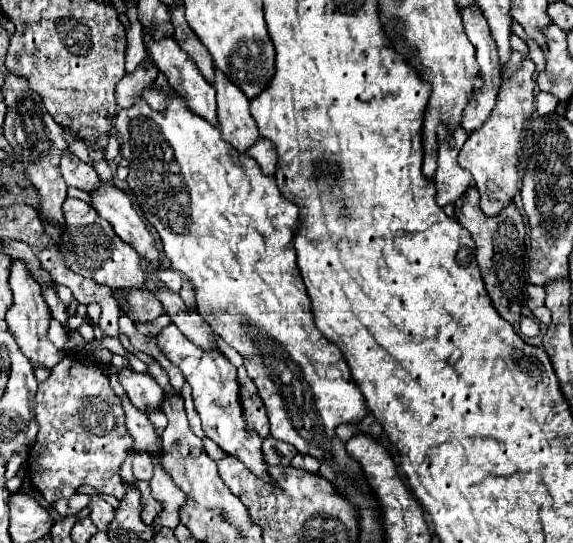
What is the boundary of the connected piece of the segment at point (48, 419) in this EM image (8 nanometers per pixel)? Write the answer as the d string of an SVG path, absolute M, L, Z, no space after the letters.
M66 354L64 360L50 370L50 376L40 382L34 402L34 414L40 430L36 436L36 446L32 446L32 452L28 454L26 468L32 484L40 490L46 502L52 504L60 498L70 498L78 490L78 486L92 486L102 494L110 494L116 498L124 496L120 464L126 450L134 444L132 436L128 436L124 428L124 410L120 406L120 398L110 388L108 376L96 364L88 366L76 354Z

